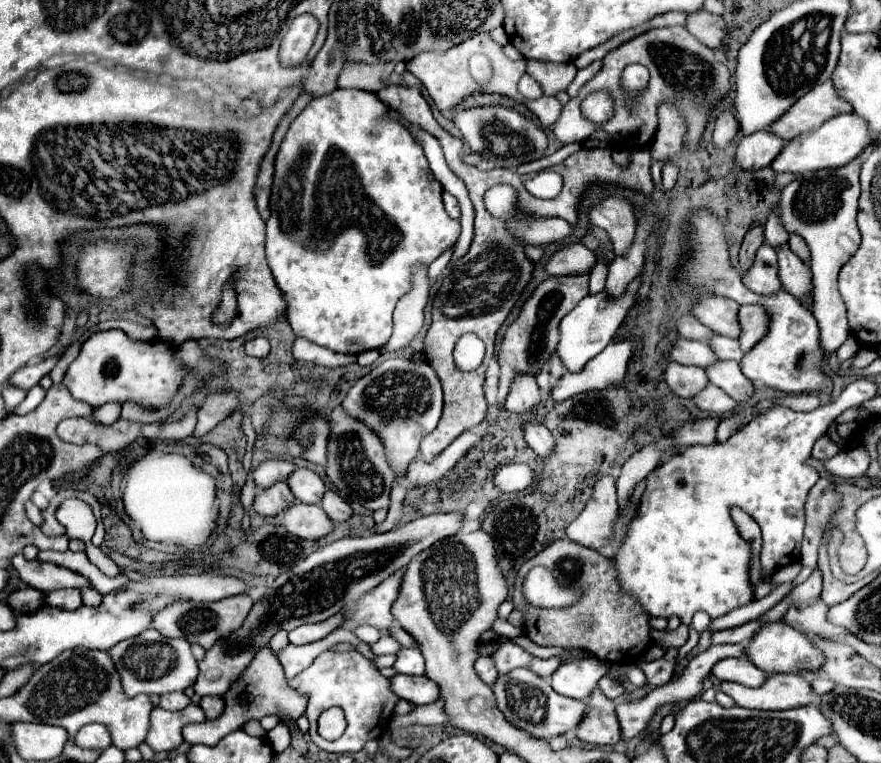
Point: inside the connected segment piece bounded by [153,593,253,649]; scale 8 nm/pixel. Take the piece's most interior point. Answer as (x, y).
(199, 622)

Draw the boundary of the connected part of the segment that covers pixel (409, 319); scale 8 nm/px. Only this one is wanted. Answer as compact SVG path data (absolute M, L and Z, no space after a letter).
M415 265L411 289L397 301L395 313L393 313L393 335L389 343L381 349L381 353L387 351L399 351L409 345L409 341L419 333L423 325L423 307L427 303L429 295L429 267L427 265Z

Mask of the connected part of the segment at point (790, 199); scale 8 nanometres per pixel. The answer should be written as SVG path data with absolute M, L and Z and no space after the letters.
M865 153L855 157L851 165L843 165L839 169L823 169L813 173L799 175L791 181L779 201L779 211L783 225L789 233L799 233L811 251L811 273L813 273L813 315L817 319L821 331L821 349L825 359L835 353L849 337L847 313L837 291L837 273L849 261L849 257L859 247L861 235L855 223L857 215L857 199L859 199L859 167Z

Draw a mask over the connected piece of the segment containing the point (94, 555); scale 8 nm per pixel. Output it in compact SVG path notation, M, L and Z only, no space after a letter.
M87 543L85 553L87 553L87 559L89 559L93 565L97 565L105 575L111 575L111 577L119 575L119 567L117 567L109 557L107 557L105 551L101 551L101 549L95 547L93 543Z

